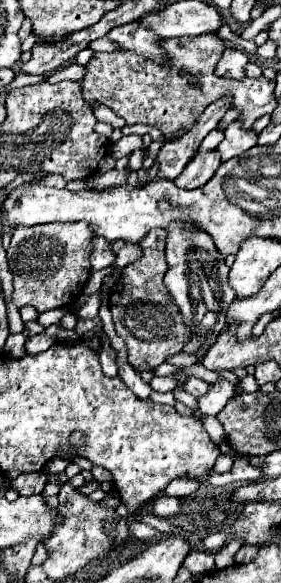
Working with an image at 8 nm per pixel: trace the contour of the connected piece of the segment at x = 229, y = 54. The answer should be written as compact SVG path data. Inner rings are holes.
M226 48L222 58L218 60L218 66L214 68L214 74L218 74L220 78L240 80L240 78L244 78L246 64L248 64L248 56L244 52L234 50L234 48Z

